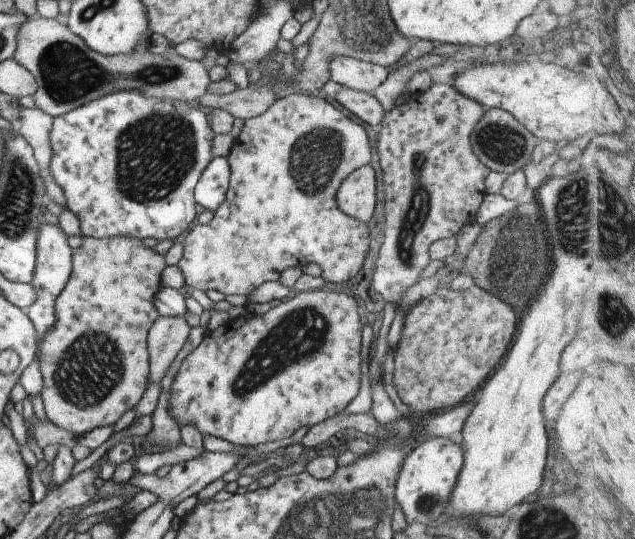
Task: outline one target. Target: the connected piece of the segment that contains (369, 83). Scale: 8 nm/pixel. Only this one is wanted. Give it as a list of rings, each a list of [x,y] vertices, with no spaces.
[[[345,56],[330,58],[330,79],[360,92],[372,92],[385,81],[387,73],[387,69],[379,64]]]

